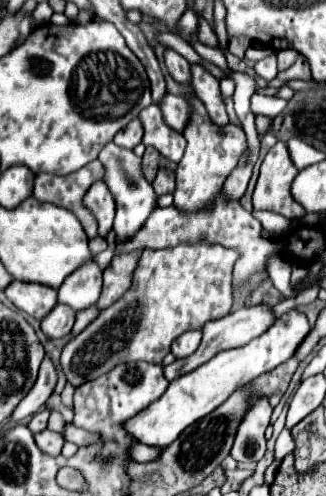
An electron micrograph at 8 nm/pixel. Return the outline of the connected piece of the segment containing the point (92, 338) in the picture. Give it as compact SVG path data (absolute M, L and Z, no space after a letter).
M195 244L195 246L175 246L175 248L163 248L163 250L143 250L139 266L133 274L133 286L129 292L123 294L117 304L103 310L79 336L69 340L61 352L61 370L67 376L67 382L71 386L81 386L87 380L93 380L117 364L125 362L151 362L161 364L163 358L169 354L171 342L181 336L187 330L203 328L205 322L221 318L229 314L233 298L231 298L231 270L233 264L239 260L237 250L223 246L207 246L207 244Z

